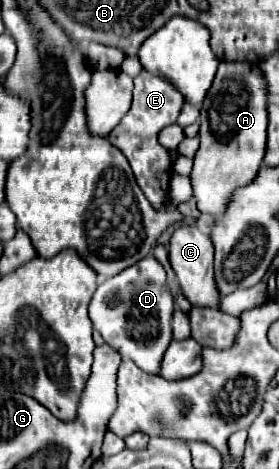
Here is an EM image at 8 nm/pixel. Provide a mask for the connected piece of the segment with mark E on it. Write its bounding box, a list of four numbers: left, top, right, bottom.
[108,70,184,212]

